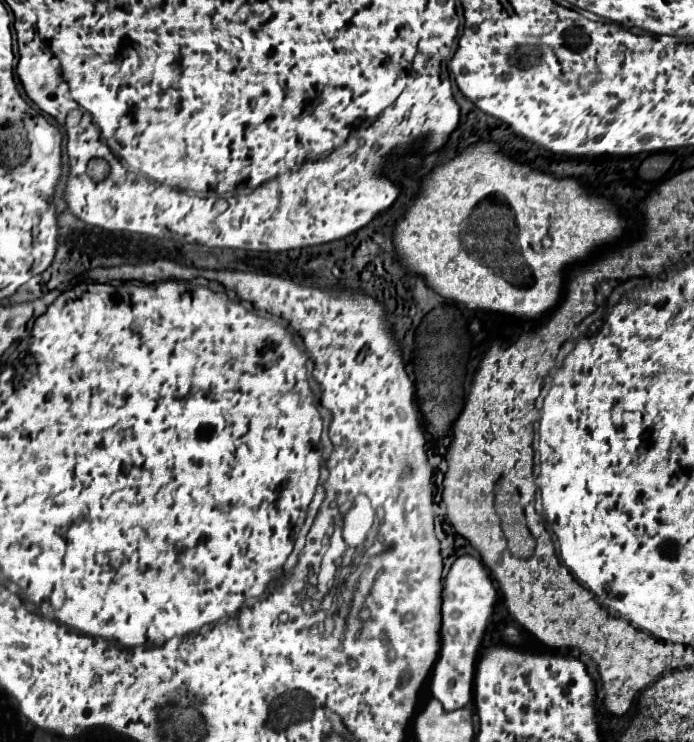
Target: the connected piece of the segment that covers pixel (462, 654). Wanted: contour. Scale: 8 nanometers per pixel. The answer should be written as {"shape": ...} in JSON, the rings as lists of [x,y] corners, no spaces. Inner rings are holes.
{"shape":[[[472,555],[458,557],[444,577],[442,601],[442,647],[430,673],[430,693],[444,705],[446,711],[456,711],[472,697],[472,679],[480,641],[496,601],[496,589],[484,563]]]}

